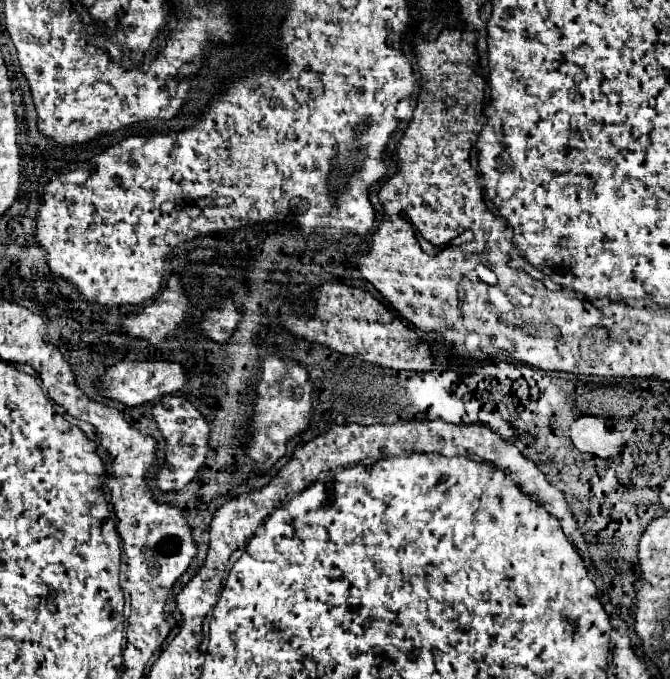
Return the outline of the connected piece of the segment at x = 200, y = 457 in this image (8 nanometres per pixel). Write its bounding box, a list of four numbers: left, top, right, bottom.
[152,396,208,492]

